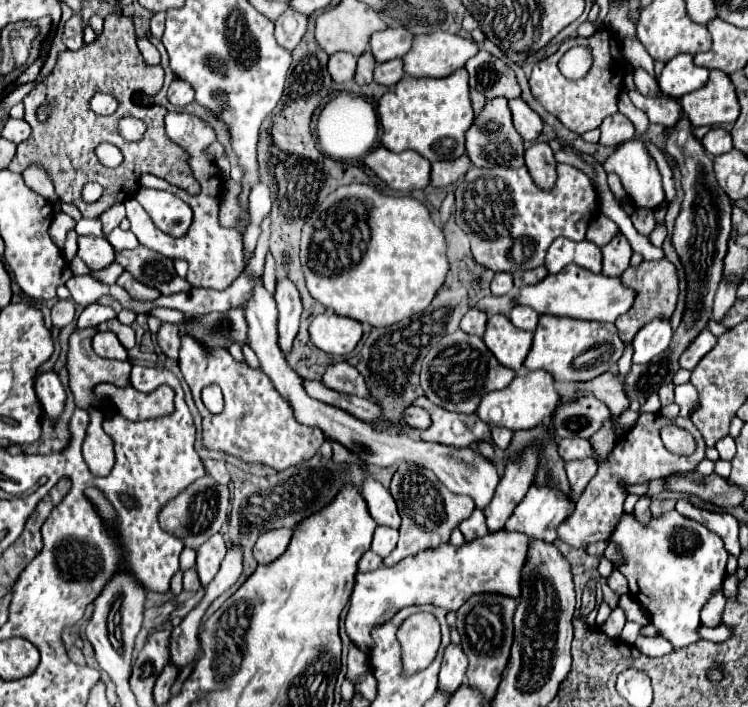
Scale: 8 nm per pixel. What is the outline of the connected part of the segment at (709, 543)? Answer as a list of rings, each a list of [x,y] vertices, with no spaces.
[[[670,511],[658,519],[652,517],[648,527],[640,525],[634,515],[624,513],[610,539],[620,545],[626,557],[620,571],[628,579],[632,597],[642,597],[636,601],[650,613],[658,635],[668,639],[674,649],[700,641],[700,611],[706,601],[722,589],[726,577],[728,553],[720,537],[698,521]]]

